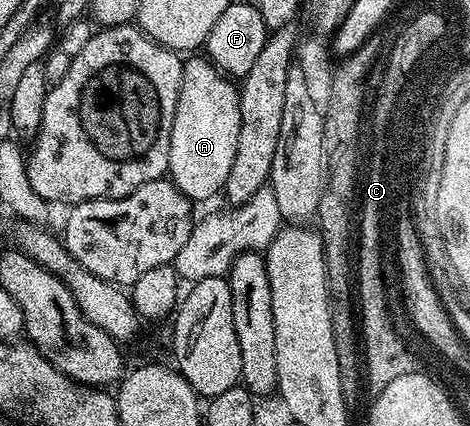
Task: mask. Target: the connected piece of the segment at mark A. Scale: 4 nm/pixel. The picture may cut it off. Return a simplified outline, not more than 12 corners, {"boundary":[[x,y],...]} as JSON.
{"boundary":[[207,57],[184,62],[168,174],[219,195],[238,152],[240,92]]}

